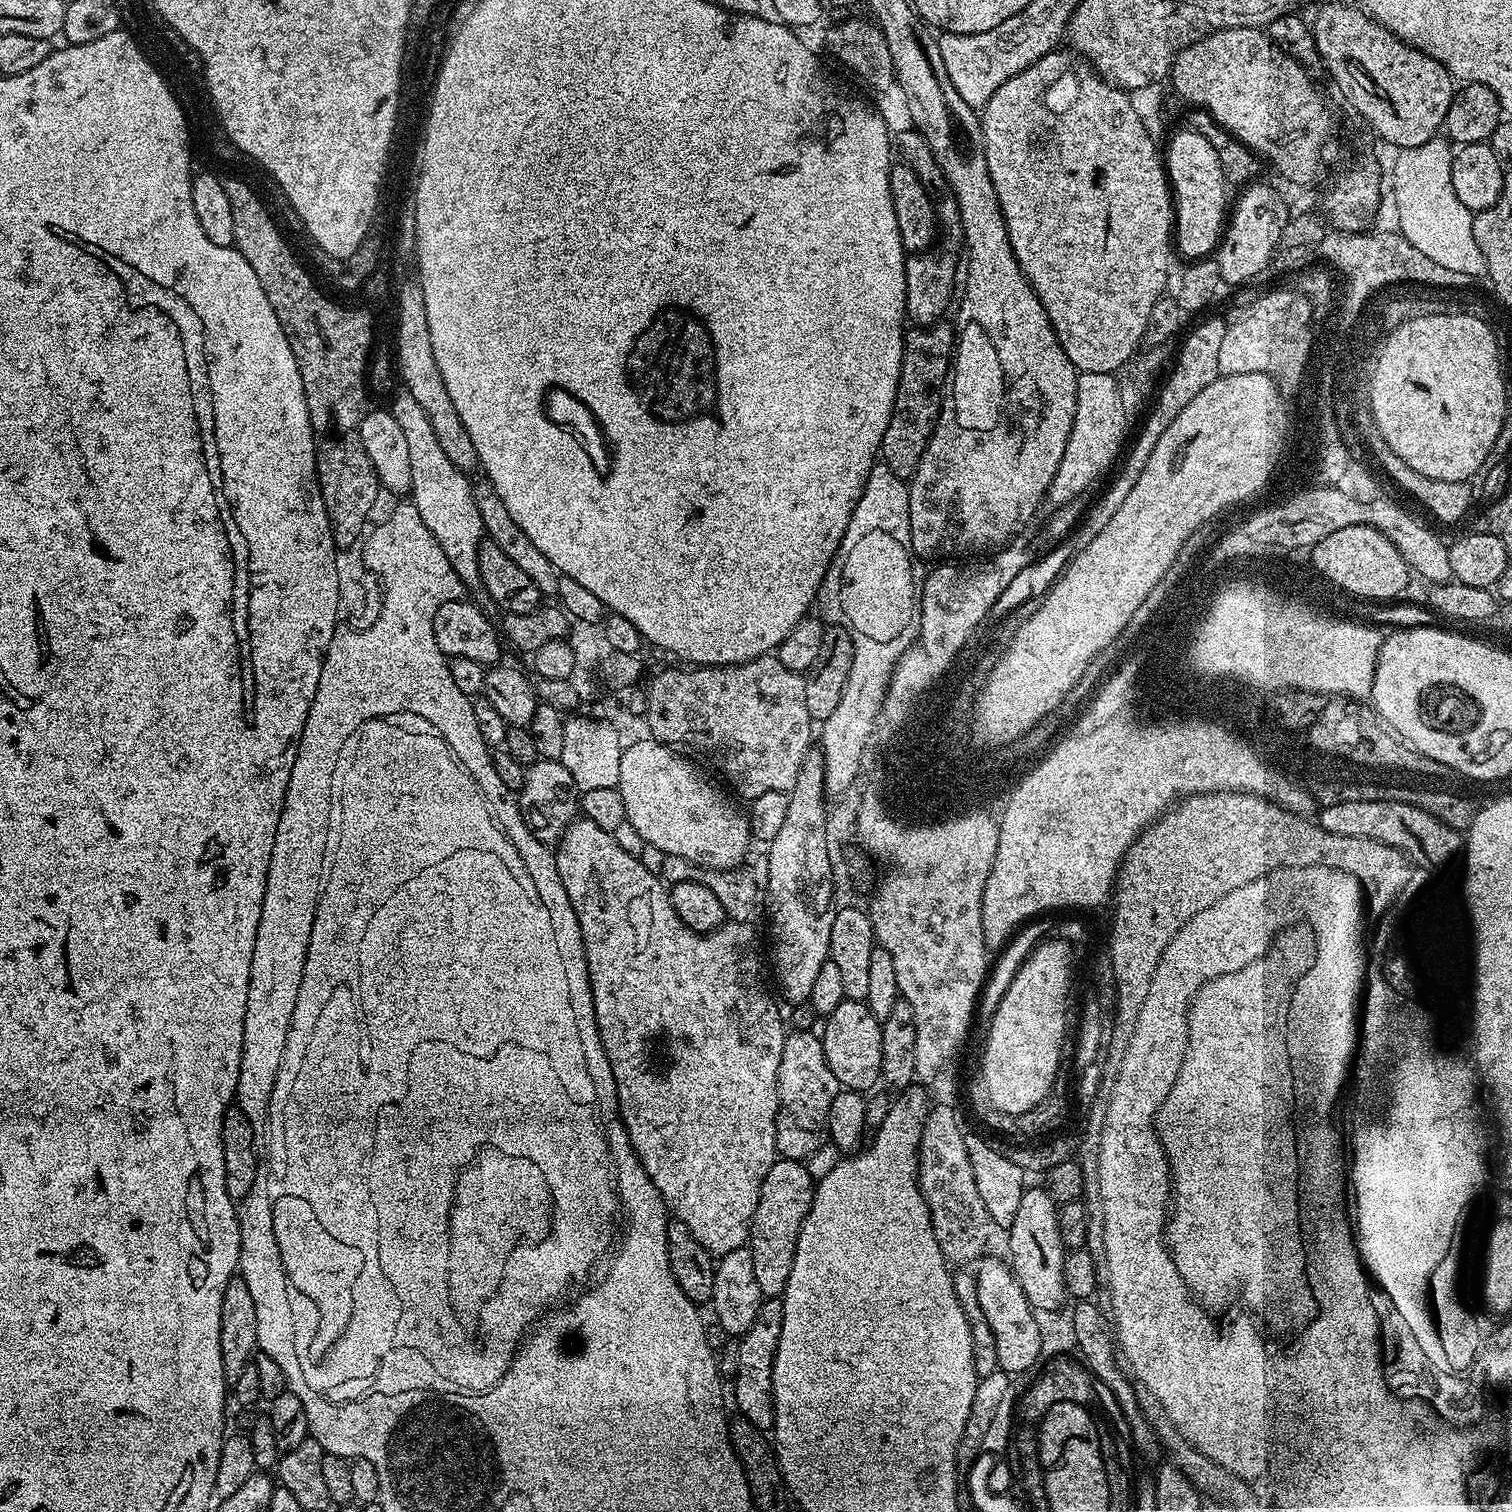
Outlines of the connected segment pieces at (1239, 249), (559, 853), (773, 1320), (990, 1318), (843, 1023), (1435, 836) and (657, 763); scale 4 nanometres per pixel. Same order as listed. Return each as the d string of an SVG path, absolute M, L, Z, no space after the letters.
M1249 183L1241 191L1245 192L1237 198L1236 209L1233 212L1231 209L1220 243L1214 253L1218 270L1229 286L1244 284L1268 268L1274 248L1290 219L1287 202L1270 185L1256 183Z
M577 818L573 820L572 825L562 834L562 838L555 845L554 855L556 857L556 865L558 866L558 874L562 874L562 886L566 886L566 898L570 898L570 906L574 906L574 914L578 914L578 926L582 930L582 942L584 943L584 953L586 954L586 966L588 967L588 981L592 987L592 1001L594 1002L594 1010L596 1011L596 1025L600 1031L600 1045L604 1047L606 1058L610 1062L610 1070L614 1074L614 1082L616 1083L616 1093L618 1094L618 1106L620 1107L620 1120L624 1124L624 1129L628 1135L628 1141L632 1143L632 1151L635 1159L640 1161L640 1165L646 1170L646 1174L654 1182L654 1186L660 1191L660 1197L664 1199L665 1209L675 1219L686 1222L686 1226L690 1230L690 1234L694 1234L694 1238L698 1238L698 1242L713 1257L719 1258L730 1254L730 1250L738 1250L745 1247L748 1242L748 1226L754 1214L754 1210L758 1206L758 1194L762 1182L766 1178L766 1174L770 1170L770 1166L778 1158L776 1150L776 1115L778 1114L778 1062L782 1062L782 1046L784 1045L784 1037L786 1035L786 1027L784 1028L784 1020L780 1017L780 1008L772 1001L770 993L764 989L764 984L760 981L760 952L756 949L756 932L748 922L725 922L712 932L695 932L690 930L683 922L682 918L678 918L678 914L674 914L674 906L670 906L670 898L668 897L668 888L663 880L655 871L648 872L648 868L636 856L631 856L629 849L623 849L618 846L618 842L612 837L612 833L602 830L602 826L594 826L594 822Z
M764 1298L760 1301L758 1318L739 1337L736 1348L736 1385L732 1392L736 1395L736 1408L743 1419L751 1422L755 1428L771 1429L774 1422L772 1405L772 1371L774 1354L778 1348L778 1334L782 1334L782 1299Z
M987 1256L975 1261L974 1275L978 1306L982 1306L982 1314L994 1336L994 1346L998 1354L996 1367L999 1371L1009 1374L1024 1372L1027 1368L1032 1367L1035 1369L1036 1359L1039 1357L1041 1359L1042 1356L1041 1321L1036 1321L1037 1313L1026 1302L1022 1294L1022 1286L1018 1286L1011 1267L1003 1259L1000 1261L996 1256Z
M843 1000L833 1012L827 1013L822 1031L824 1053L826 1062L834 1074L834 1078L840 1084L841 1089L850 1092L867 1093L867 1088L872 1088L880 1080L880 1067L882 1066L882 1030L881 1021L874 1018L867 1003L863 1000Z
M1354 801L1339 802L1334 806L1326 806L1319 809L1318 827L1329 831L1330 834L1346 835L1347 838L1372 839L1374 842L1396 848L1404 854L1408 860L1423 866L1427 861L1437 861L1442 866L1448 866L1452 859L1457 859L1462 848L1462 836L1459 831L1452 829L1438 818L1420 809L1416 805L1408 805L1402 801Z
M643 738L644 740L636 740L632 745L625 747L621 754L621 776L619 782L619 790L622 794L622 802L626 806L625 820L628 822L628 827L633 833L636 832L649 844L652 848L657 848L660 854L664 856L677 856L678 858L686 858L690 862L694 862L699 868L731 868L741 863L740 859L748 852L748 844L750 845L750 833L748 831L748 818L743 811L739 812L698 769L689 757L683 752L677 752L676 749L668 747L666 744L660 744L657 740L651 738Z

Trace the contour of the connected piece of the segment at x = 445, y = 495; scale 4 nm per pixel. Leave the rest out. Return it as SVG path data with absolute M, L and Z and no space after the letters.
M406 390L401 391L393 404L390 405L392 416L397 419L405 435L406 446L409 447L411 493L410 502L418 510L426 528L434 534L435 540L442 546L446 558L450 559L467 589L480 588L478 574L477 550L484 538L479 508L476 504L476 494L472 490L469 477L457 470L450 458L443 453L438 438L434 435L434 428L426 418L422 406L415 401L414 396Z

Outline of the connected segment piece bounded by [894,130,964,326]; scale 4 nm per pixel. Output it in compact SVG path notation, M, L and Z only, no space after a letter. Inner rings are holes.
M907 130L900 137L895 137L894 144L901 152L903 163L910 165L914 174L922 182L922 186L928 193L937 194L942 192L944 196L936 196L934 207L936 210L936 223L938 225L938 246L933 246L923 252L909 255L904 261L904 281L906 282L906 298L904 299L904 310L907 319L916 326L927 326L937 323L940 316L948 308L952 300L952 291L957 291L958 276L956 280L956 255L961 255L964 235L960 225L958 214L958 202L948 192L948 184L944 180L942 170L922 134L915 130ZM940 244L940 248L939 248Z

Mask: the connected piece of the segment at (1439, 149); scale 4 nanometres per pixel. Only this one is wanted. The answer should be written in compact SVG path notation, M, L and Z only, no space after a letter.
M1437 138L1422 146L1405 148L1399 153L1396 165L1392 168L1392 196L1396 199L1396 220L1400 235L1406 237L1410 246L1422 250L1426 258L1438 262L1438 266L1446 266L1446 270L1454 270L1454 274L1466 274L1469 278L1485 275L1482 250L1478 250L1478 242L1474 242L1472 217L1474 213L1454 194L1452 181L1452 158L1454 148L1447 139Z

